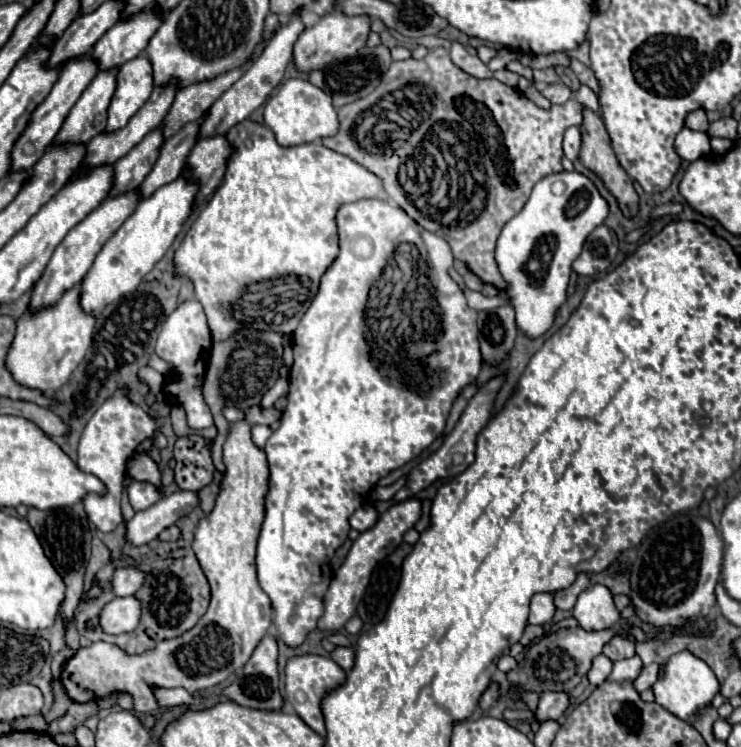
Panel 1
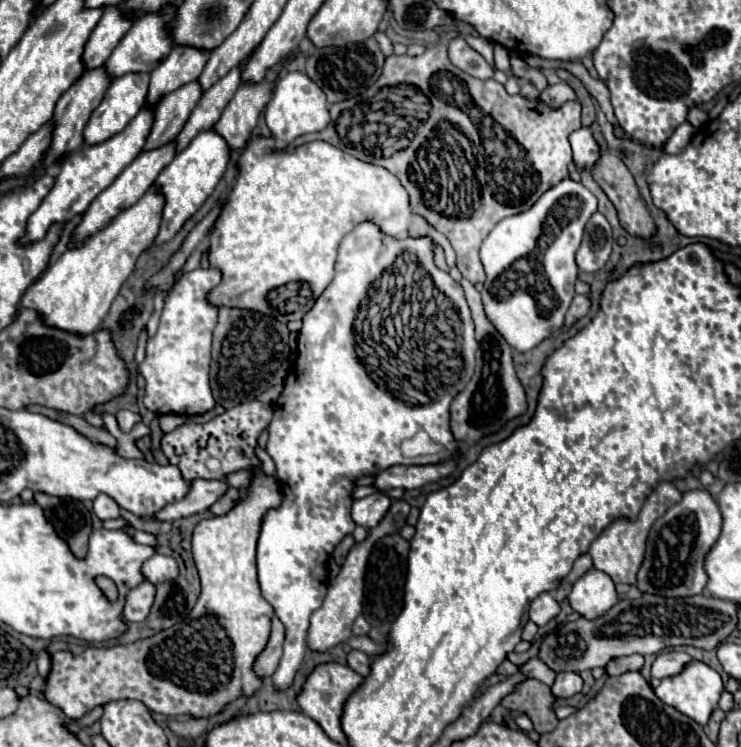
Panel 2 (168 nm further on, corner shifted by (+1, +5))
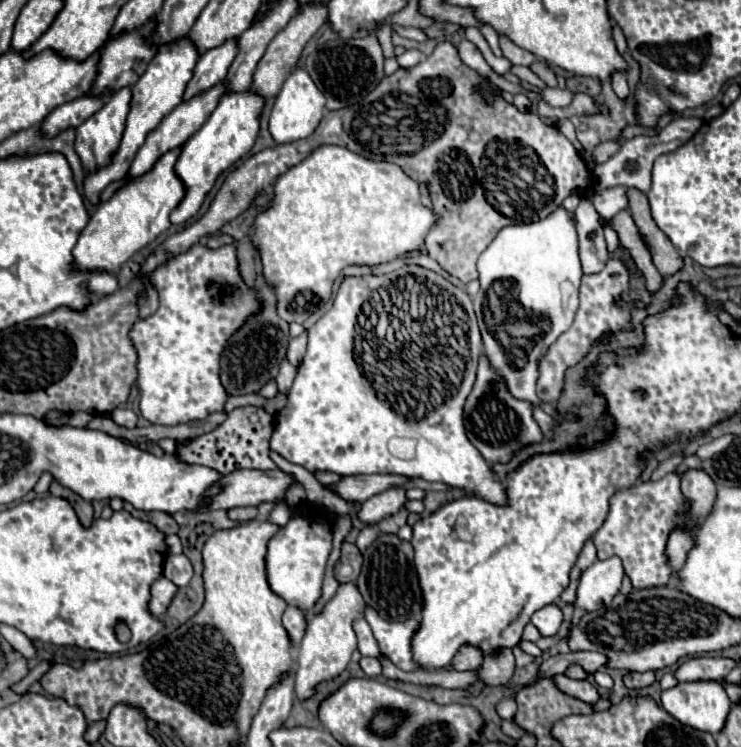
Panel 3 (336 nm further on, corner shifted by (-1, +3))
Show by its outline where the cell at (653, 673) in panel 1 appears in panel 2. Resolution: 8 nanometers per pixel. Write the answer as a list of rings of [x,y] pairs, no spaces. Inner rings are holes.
[[[661,652],[657,654],[653,666],[651,666],[651,676],[653,678],[665,678],[665,676],[675,676],[683,670],[683,666],[691,660],[689,654],[685,652]]]

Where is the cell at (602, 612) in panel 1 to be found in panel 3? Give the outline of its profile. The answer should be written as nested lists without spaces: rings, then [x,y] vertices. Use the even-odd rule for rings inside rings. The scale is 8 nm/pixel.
[[[619,556],[597,560],[593,566],[589,566],[581,574],[575,606],[587,612],[607,606],[613,600],[613,596],[619,592],[623,576],[625,572],[623,572]]]

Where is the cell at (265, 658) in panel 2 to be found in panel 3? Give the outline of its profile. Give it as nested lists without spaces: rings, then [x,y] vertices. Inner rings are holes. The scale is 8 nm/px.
[[[287,606],[285,614],[283,614],[283,626],[289,632],[293,646],[299,646],[301,638],[305,636],[305,628],[307,628],[307,618],[305,612],[297,606]]]

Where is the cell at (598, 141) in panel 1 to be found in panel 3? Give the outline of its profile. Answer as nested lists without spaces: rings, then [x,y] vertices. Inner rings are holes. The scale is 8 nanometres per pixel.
[[[637,188],[629,190],[629,210],[633,212],[631,216],[653,254],[653,262],[655,262],[657,270],[663,276],[671,276],[671,274],[679,272],[683,268],[683,258],[677,252],[677,248],[673,248],[671,240],[657,228],[657,224],[651,216],[651,210],[649,210],[647,196],[643,192],[639,192]]]

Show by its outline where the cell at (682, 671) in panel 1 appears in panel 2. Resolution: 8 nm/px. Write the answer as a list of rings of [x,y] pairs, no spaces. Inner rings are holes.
[[[691,660],[689,664],[685,664],[685,668],[679,674],[675,674],[671,678],[663,678],[661,684],[655,688],[655,694],[661,702],[677,708],[681,714],[687,714],[691,720],[695,720],[701,726],[707,724],[711,712],[717,708],[721,692],[723,692],[721,676],[711,666],[707,666],[699,660]]]

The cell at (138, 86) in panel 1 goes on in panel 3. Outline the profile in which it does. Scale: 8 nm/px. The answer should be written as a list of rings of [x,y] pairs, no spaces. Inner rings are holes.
[[[129,88],[117,90],[109,98],[105,108],[101,108],[99,112],[95,112],[91,118],[87,118],[83,124],[79,124],[75,128],[75,152],[79,154],[81,166],[87,174],[93,174],[99,168],[105,168],[107,164],[111,164],[111,158],[117,152],[117,148],[121,144],[121,138],[123,138],[125,118],[127,118],[127,112],[129,112],[129,100],[131,100],[131,90]]]

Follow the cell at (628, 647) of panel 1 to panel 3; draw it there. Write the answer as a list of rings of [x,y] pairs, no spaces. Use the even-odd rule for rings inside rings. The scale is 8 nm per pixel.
[[[629,672],[623,678],[623,682],[629,690],[639,690],[639,688],[651,686],[655,682],[655,672]]]

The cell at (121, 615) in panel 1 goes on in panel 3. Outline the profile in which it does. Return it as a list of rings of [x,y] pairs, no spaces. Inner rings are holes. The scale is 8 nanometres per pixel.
[[[161,576],[161,578],[157,578],[153,582],[153,586],[151,586],[151,602],[149,602],[149,610],[153,612],[153,616],[157,616],[157,618],[165,616],[165,612],[167,612],[167,608],[171,604],[173,596],[177,594],[177,590],[179,588],[171,580],[167,580],[165,576]]]

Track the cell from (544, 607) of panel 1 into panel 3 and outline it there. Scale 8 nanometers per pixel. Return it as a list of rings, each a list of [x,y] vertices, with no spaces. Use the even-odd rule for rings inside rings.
[[[549,604],[549,606],[541,608],[541,610],[537,610],[531,616],[531,622],[541,632],[541,636],[555,636],[559,632],[559,628],[561,628],[563,612],[555,604]]]

